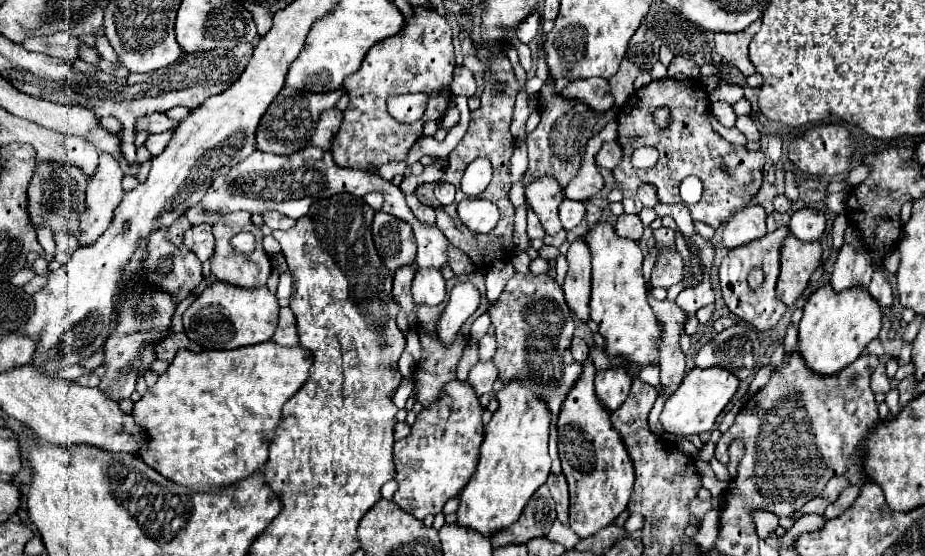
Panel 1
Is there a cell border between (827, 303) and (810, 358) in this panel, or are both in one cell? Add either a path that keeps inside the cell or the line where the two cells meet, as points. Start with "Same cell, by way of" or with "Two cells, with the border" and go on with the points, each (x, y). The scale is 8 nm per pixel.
Same cell, by way of (818, 331)

